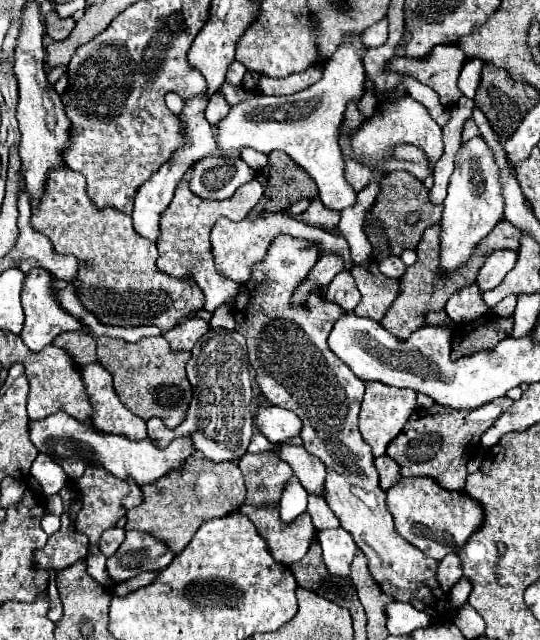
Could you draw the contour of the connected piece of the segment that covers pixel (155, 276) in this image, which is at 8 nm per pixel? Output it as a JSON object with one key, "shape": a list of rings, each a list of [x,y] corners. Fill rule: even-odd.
{"shape":[[[70,168],[50,174],[40,206],[32,210],[32,226],[52,240],[56,252],[74,254],[80,260],[78,278],[72,284],[80,290],[84,306],[92,310],[102,324],[152,324],[168,332],[180,320],[204,308],[204,294],[196,282],[158,270],[158,250],[152,242],[136,234],[132,218],[118,210],[98,210],[86,196],[86,180]],[[84,262],[90,262],[90,266],[84,266]]]}

